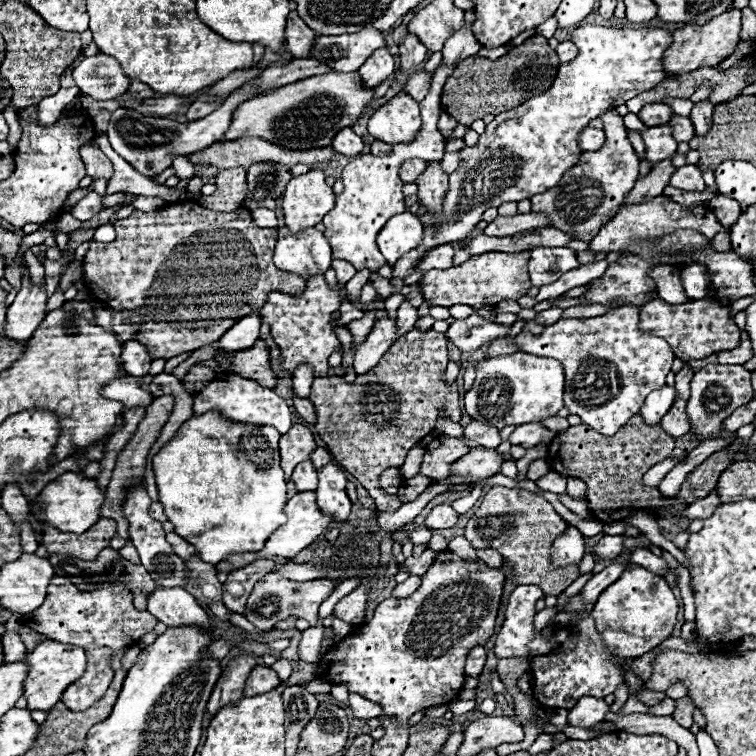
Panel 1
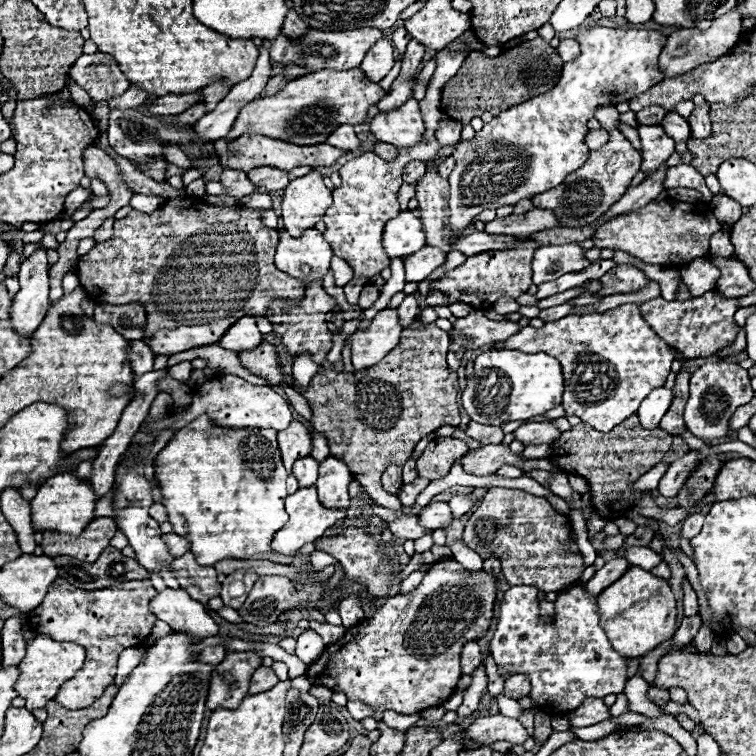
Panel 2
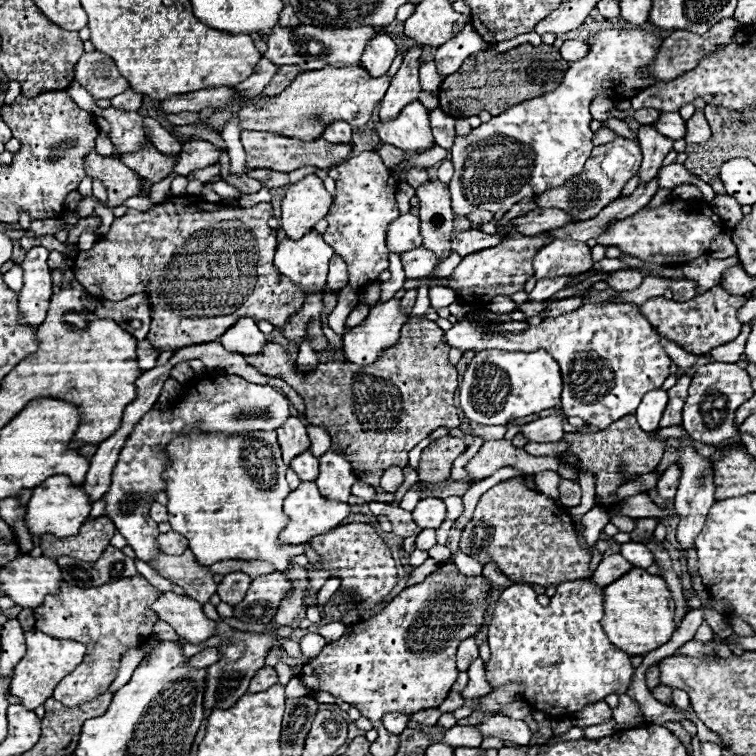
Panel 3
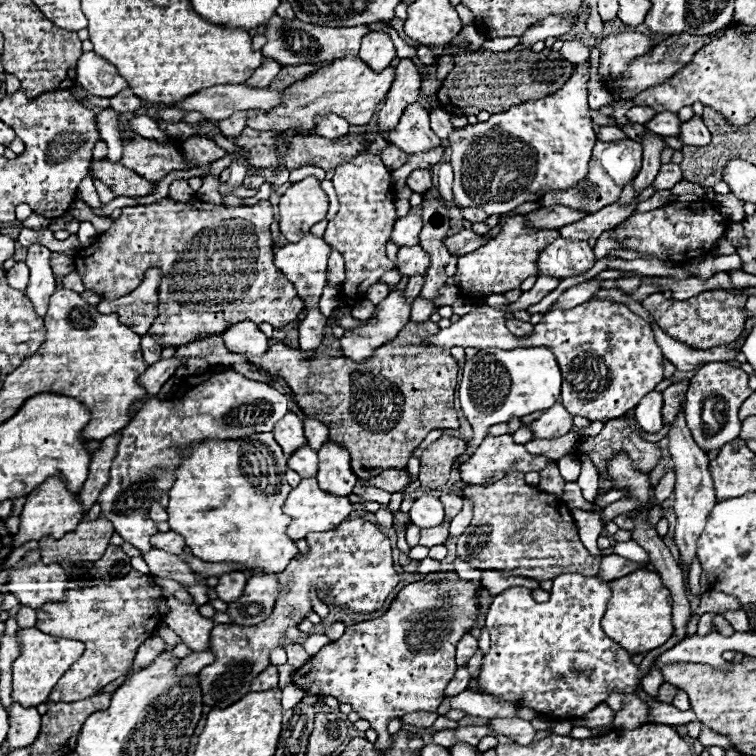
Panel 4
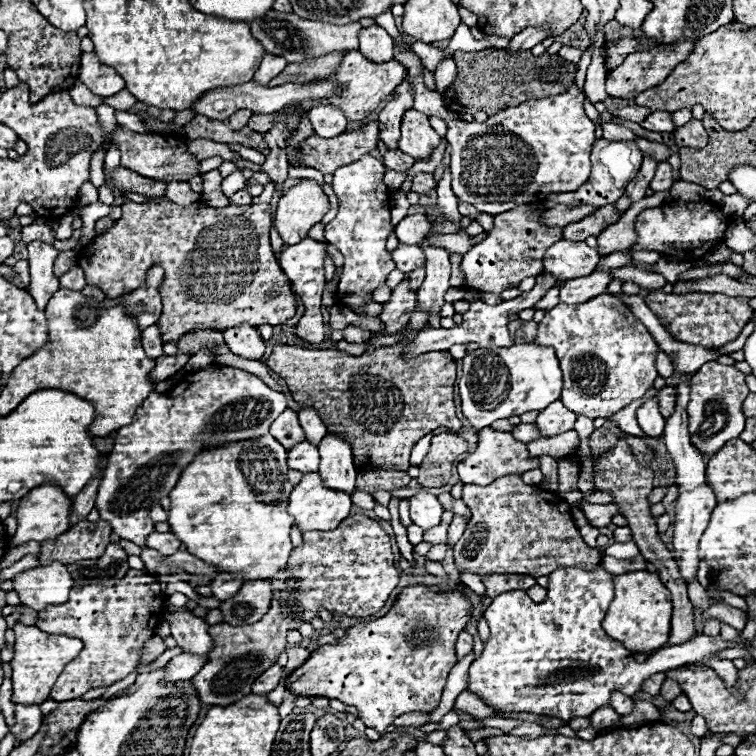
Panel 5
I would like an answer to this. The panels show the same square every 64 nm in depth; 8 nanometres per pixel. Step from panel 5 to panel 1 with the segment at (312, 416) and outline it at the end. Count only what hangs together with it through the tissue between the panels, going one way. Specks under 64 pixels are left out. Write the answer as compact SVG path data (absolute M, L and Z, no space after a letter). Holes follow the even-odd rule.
M316 446L316 450L312 452L310 458L312 458L312 462L314 462L316 468L322 468L322 466L326 466L326 464L332 460L330 452L328 452L324 446Z

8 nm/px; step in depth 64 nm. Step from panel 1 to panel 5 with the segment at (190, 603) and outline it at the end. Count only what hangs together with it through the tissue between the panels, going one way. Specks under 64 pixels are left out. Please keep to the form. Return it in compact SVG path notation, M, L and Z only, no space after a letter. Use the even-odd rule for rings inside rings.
M168 606L166 620L172 626L172 638L176 644L188 652L188 654L200 654L206 656L212 650L212 638L208 636L208 624L202 618L196 618L190 614L190 610L184 608L172 608Z

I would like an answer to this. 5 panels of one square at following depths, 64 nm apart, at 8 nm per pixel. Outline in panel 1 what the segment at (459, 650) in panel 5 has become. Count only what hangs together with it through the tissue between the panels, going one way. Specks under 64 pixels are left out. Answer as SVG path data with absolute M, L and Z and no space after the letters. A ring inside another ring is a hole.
M474 646L468 650L468 656L466 656L466 666L464 666L464 672L466 676L478 676L484 668L484 662L486 662L486 652L482 646Z

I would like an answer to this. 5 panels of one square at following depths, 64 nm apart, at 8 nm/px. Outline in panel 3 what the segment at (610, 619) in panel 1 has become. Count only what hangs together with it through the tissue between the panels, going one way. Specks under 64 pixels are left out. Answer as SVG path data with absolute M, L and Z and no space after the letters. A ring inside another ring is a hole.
M632 568L628 574L604 588L604 618L602 628L608 634L610 642L624 650L630 656L644 656L650 650L660 648L670 640L677 626L674 621L674 604L666 588L666 582L660 576L648 574L642 568Z

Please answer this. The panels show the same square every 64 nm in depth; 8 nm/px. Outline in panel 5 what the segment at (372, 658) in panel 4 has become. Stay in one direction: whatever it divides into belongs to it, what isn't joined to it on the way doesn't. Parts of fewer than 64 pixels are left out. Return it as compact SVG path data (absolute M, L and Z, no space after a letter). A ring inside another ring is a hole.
M422 584L406 586L386 616L348 628L348 634L340 638L338 644L318 646L306 664L286 676L286 690L298 696L324 696L330 700L336 698L348 706L358 708L360 720L366 726L386 734L386 728L398 716L408 712L432 712L438 706L448 672L458 662L454 644L458 632L464 630L470 620L470 610L472 606L460 588L436 594Z

